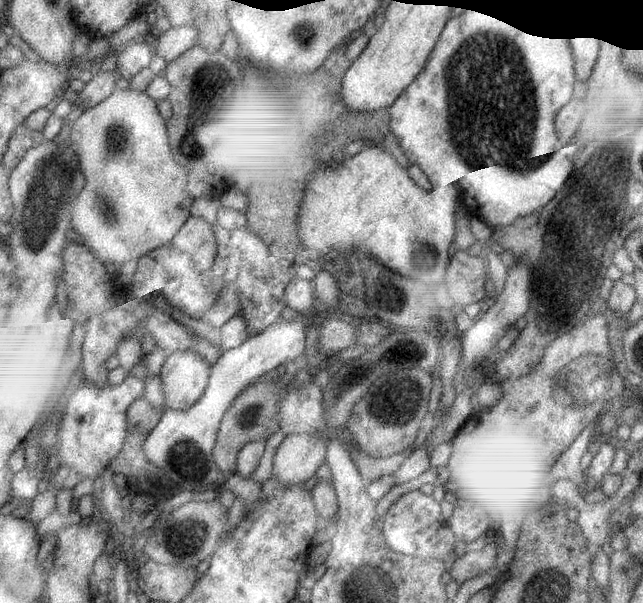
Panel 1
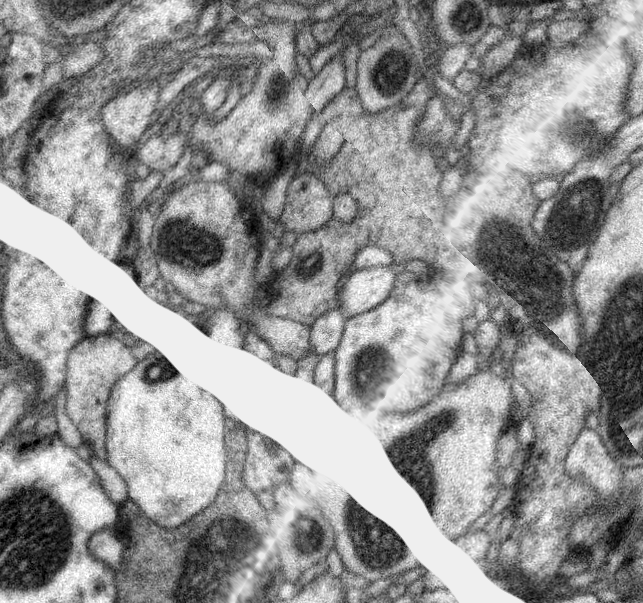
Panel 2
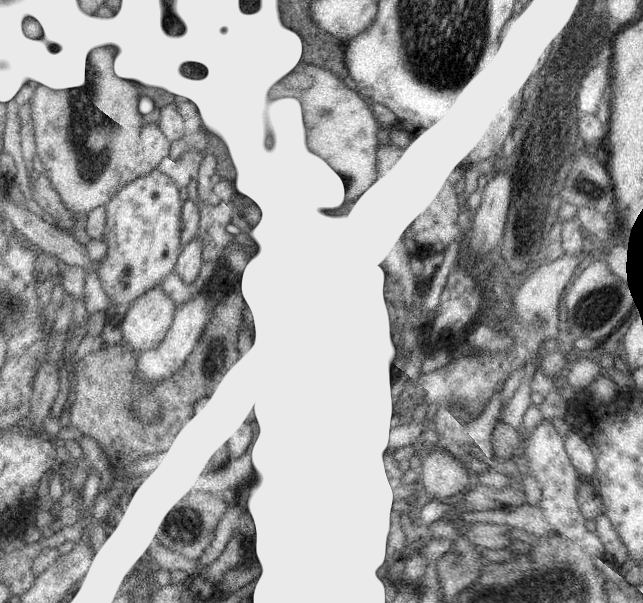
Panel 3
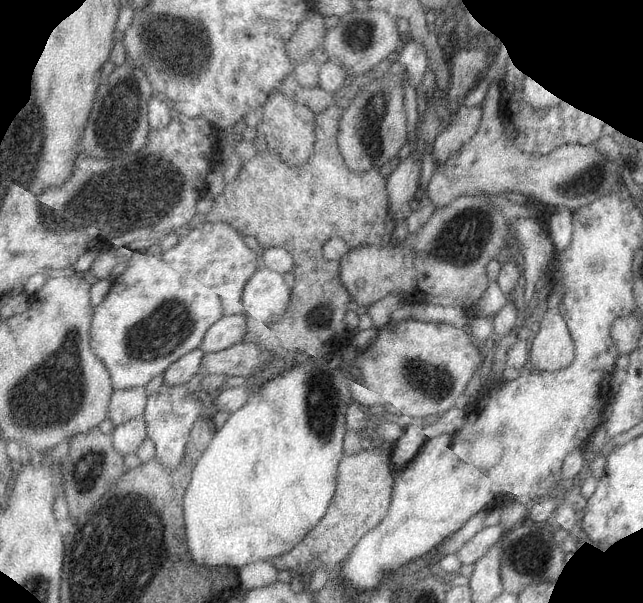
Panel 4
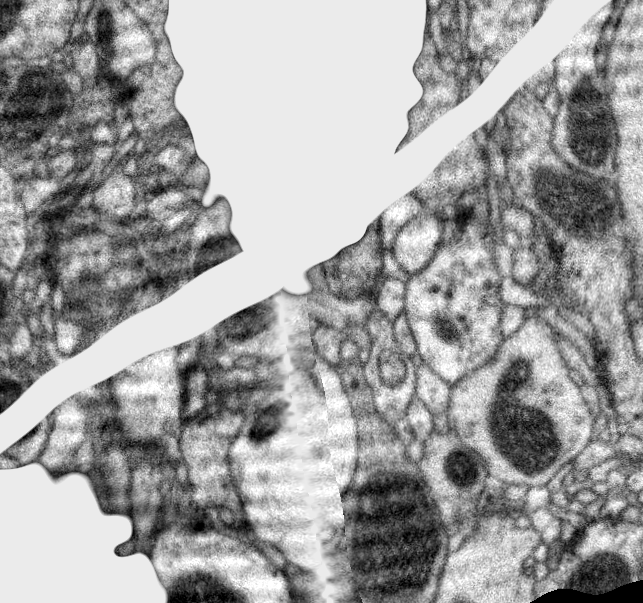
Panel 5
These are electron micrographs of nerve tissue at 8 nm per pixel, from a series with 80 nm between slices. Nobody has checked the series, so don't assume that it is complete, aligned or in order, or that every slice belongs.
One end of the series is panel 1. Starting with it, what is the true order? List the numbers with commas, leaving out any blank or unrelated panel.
1, 3, 5, 2, 4

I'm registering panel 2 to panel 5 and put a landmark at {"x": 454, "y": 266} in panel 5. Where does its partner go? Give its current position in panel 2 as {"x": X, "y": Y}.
{"x": 408, "y": 318}

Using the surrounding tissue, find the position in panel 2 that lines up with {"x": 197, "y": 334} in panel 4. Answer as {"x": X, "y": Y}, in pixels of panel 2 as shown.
{"x": 341, "y": 351}

